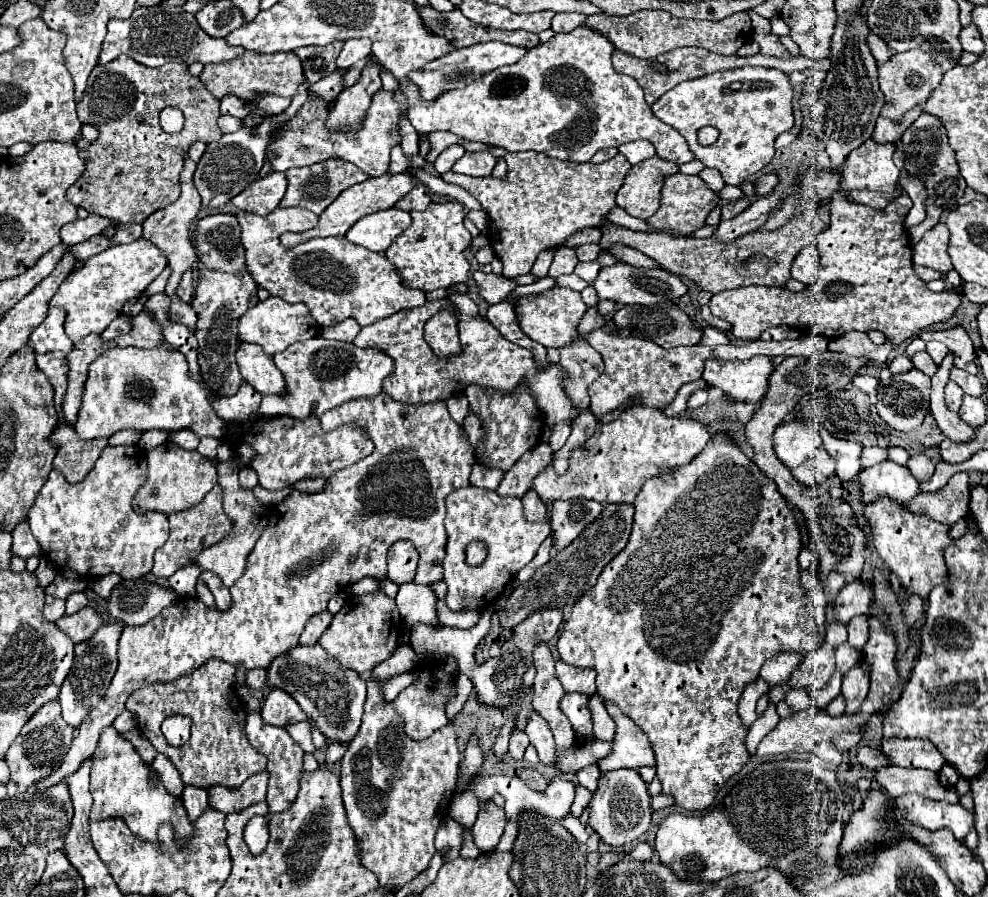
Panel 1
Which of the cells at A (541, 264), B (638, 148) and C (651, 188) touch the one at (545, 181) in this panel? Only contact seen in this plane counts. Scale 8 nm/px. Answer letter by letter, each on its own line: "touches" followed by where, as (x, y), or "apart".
A: touches (538, 255)
B: touches (625, 157)
C: touches (621, 186)

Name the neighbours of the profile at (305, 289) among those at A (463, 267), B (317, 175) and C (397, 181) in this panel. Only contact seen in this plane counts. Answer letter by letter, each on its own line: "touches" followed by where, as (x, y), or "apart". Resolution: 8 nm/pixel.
A: touches (401, 275)
B: touches (294, 206)
C: touches (304, 241)

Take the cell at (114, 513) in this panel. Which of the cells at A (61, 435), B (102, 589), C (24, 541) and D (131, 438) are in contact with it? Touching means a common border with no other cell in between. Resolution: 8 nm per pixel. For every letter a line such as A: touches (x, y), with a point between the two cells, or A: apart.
A: touches (86, 475)
B: touches (106, 575)
C: touches (35, 538)
D: touches (122, 445)

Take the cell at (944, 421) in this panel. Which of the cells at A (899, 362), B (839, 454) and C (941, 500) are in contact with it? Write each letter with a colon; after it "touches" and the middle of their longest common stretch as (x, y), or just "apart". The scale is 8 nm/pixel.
A: apart
B: apart
C: apart

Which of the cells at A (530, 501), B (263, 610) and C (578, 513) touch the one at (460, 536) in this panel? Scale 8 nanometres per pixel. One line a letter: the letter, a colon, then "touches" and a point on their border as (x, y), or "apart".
A: touches (525, 516)
B: touches (445, 528)
C: touches (549, 527)

